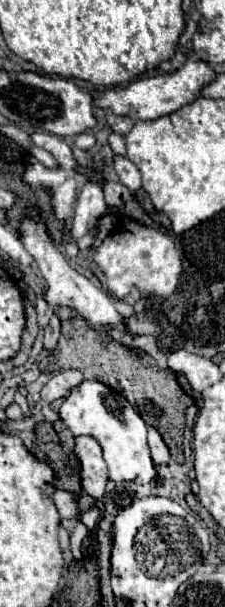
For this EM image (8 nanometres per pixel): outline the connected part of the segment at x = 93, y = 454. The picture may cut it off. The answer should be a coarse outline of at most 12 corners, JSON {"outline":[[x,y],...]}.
{"outline":[[78,436],[80,460],[84,492],[100,498],[108,468],[102,448],[92,436]]}

